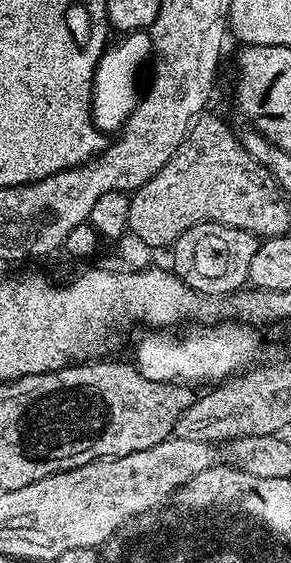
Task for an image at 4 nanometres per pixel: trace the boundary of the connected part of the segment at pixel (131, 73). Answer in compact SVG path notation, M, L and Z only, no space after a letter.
M129 31L118 44L105 49L96 65L92 86L92 122L103 134L117 133L124 127L142 97L140 76L153 59L152 38L147 31Z

